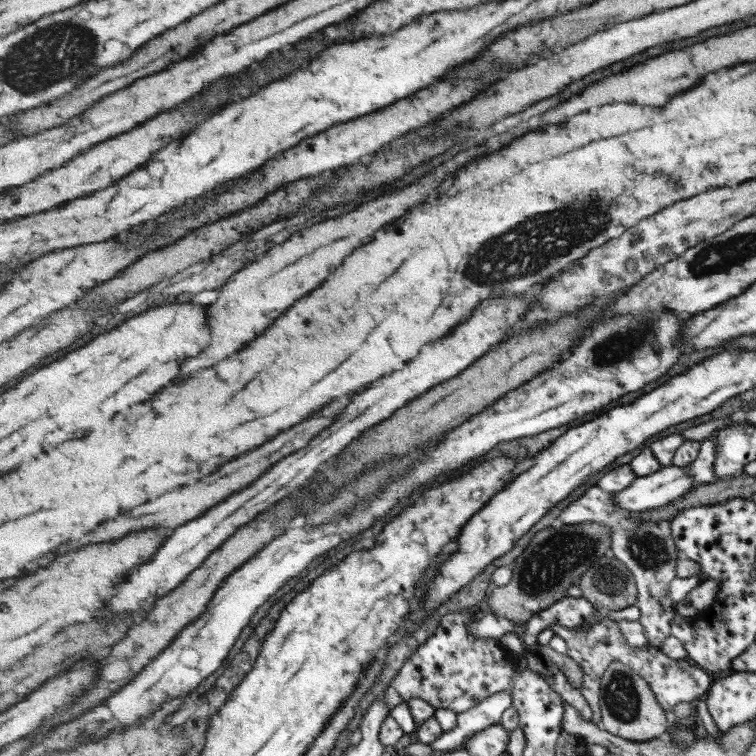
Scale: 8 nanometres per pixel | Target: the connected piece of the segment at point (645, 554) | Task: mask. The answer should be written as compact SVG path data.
M596 484L589 487L586 493L562 510L560 520L565 524L575 525L587 522L597 522L611 528L611 549L614 556L631 570L636 578L641 608L641 624L645 626L649 644L661 647L671 636L671 620L677 614L677 603L671 596L671 583L677 578L677 564L682 558L675 546L671 533L671 523L667 520L655 522L639 522L633 513L619 509L614 502L613 494L599 488Z

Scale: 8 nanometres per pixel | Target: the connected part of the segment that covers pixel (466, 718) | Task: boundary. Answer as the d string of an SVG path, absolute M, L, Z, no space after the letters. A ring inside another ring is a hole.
M501 691L490 696L475 708L462 712L458 716L457 727L449 732L444 732L439 739L435 739L432 748L438 751L450 752L455 748L465 745L465 740L490 726L502 722L505 710L513 707L513 693Z

